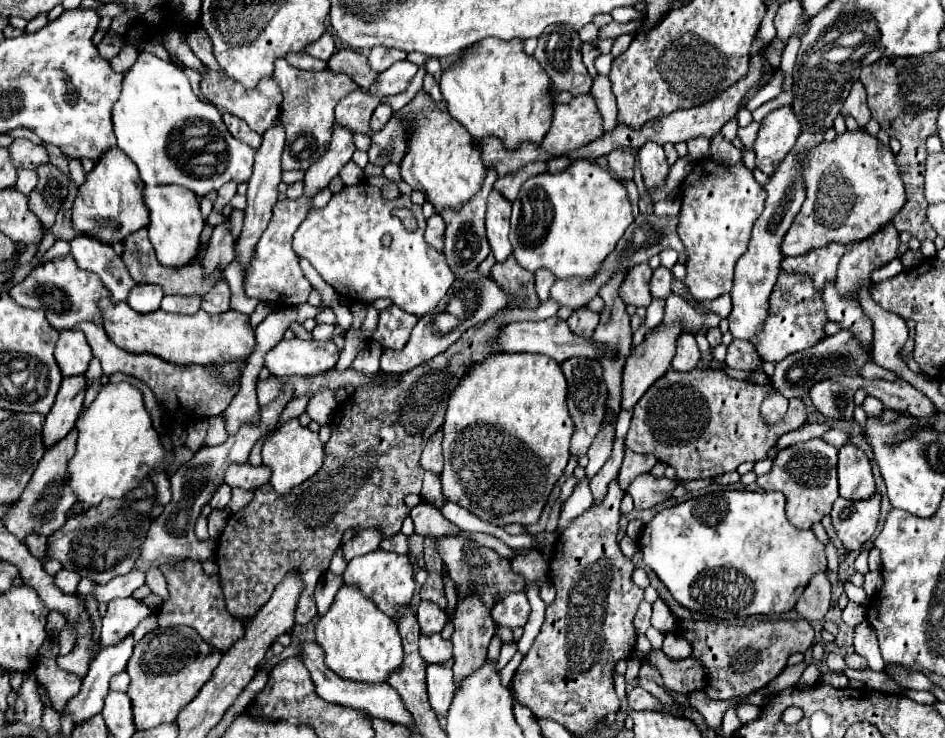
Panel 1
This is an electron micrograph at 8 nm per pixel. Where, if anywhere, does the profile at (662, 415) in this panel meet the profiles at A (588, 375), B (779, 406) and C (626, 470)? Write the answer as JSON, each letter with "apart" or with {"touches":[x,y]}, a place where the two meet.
{"A":"apart","B":{"touches":[761,416]},"C":{"touches":[642,453]}}

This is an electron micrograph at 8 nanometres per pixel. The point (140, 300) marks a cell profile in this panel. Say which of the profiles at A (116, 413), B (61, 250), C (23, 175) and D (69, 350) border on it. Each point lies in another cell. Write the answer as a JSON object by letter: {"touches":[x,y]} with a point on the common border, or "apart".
{"A":"apart","B":"apart","C":"apart","D":"apart"}

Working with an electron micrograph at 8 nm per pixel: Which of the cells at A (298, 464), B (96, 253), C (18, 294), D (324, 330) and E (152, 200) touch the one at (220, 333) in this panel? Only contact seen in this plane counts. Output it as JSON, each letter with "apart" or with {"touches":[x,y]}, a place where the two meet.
{"A":"apart","B":{"touches":[117,301]},"C":{"touches":[102,309]},"D":"apart","E":"apart"}

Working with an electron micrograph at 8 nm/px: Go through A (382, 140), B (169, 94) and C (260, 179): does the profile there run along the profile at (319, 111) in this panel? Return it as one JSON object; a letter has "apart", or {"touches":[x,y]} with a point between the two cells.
{"A":"apart","B":"apart","C":{"touches":[284,143]}}

